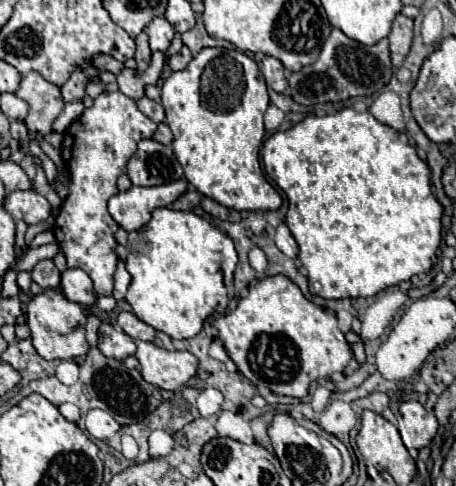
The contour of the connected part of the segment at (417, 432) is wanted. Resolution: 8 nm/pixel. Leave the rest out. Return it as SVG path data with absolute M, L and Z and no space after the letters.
M405 401L399 407L399 433L407 449L427 447L437 433L437 419L419 401Z

